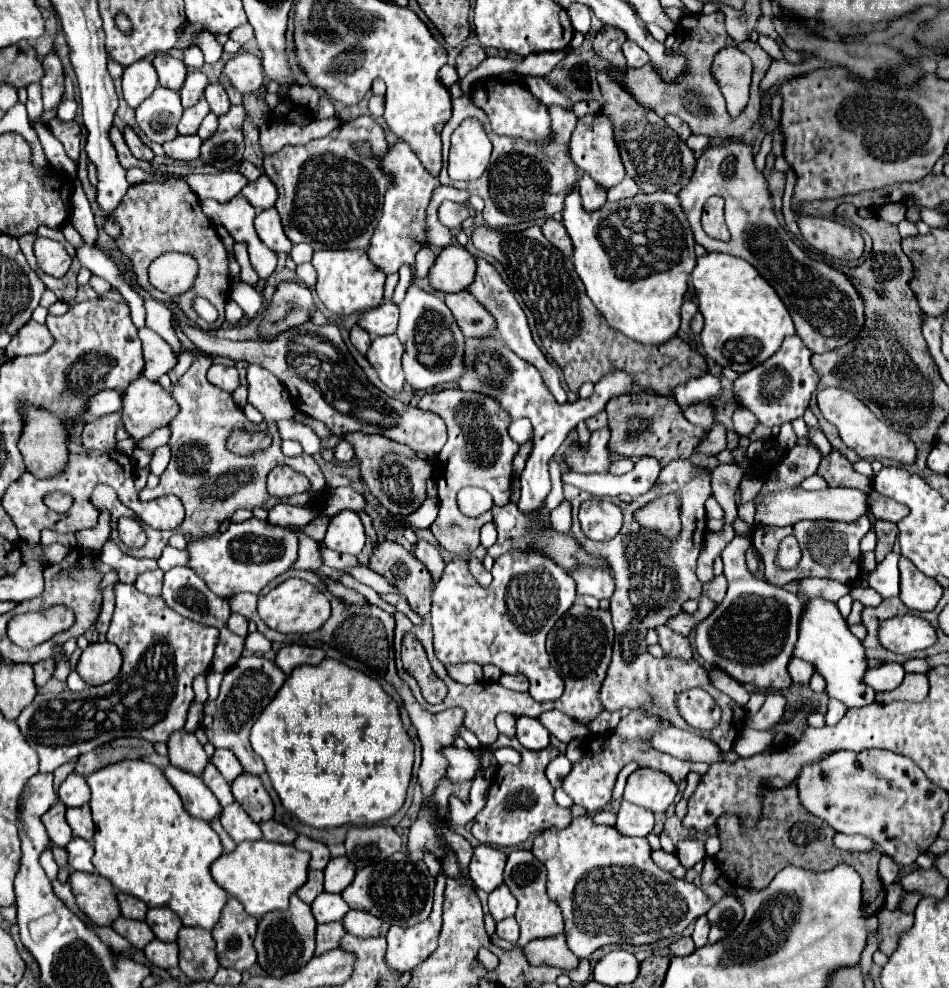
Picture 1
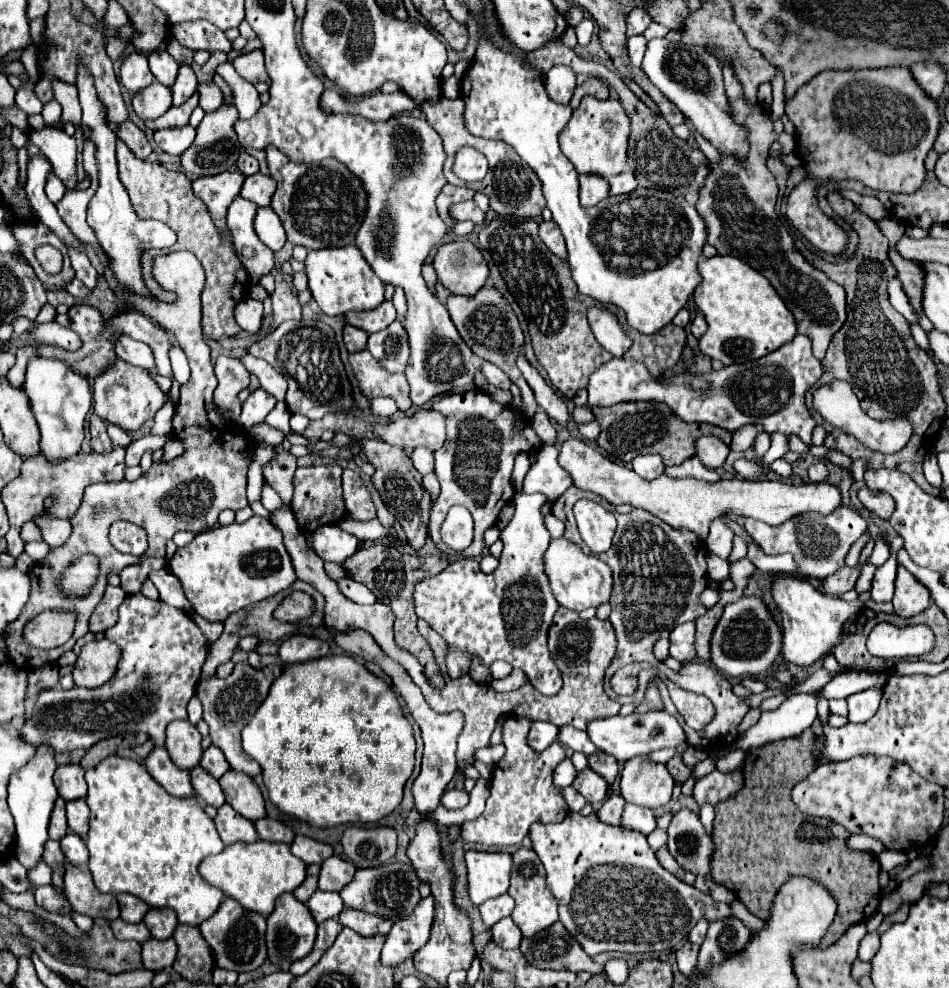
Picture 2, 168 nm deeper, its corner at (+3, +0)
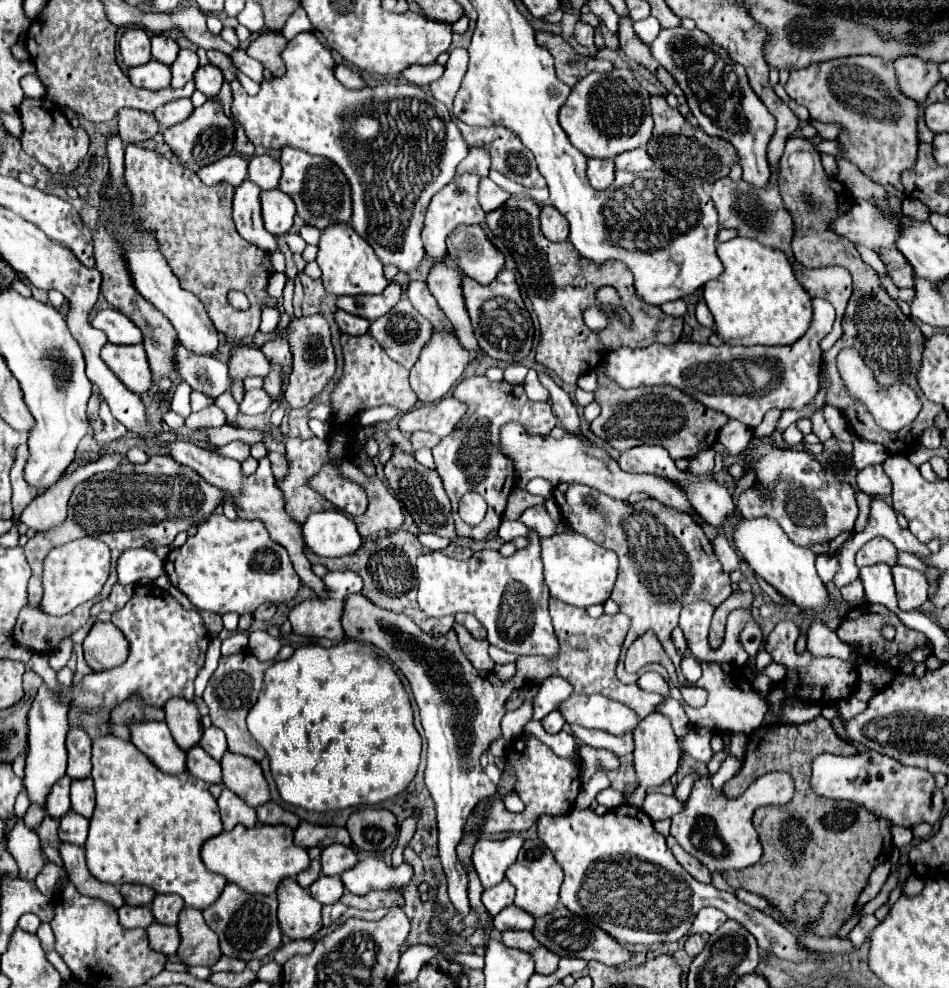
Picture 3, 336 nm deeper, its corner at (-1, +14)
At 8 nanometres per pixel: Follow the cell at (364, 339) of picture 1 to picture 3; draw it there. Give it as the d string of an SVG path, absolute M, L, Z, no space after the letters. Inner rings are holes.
M336 310L334 312L334 318L336 318L336 324L340 328L340 332L346 332L346 334L352 334L352 336L360 336L360 334L366 334L368 332L368 326L370 322L360 318L360 316L352 316L344 310Z

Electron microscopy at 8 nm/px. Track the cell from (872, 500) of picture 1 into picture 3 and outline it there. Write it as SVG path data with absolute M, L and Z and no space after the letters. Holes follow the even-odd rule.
M874 464L874 466L866 466L864 470L858 472L856 476L856 482L858 482L858 488L866 494L870 494L872 498L874 496L890 496L892 492L892 484L890 484L890 478L884 474L882 470L882 464Z

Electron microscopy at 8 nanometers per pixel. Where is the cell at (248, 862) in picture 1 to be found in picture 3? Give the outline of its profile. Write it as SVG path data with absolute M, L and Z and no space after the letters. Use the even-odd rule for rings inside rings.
M256 824L252 828L236 826L230 832L222 832L220 836L210 838L202 846L202 862L208 870L222 874L228 882L238 884L242 890L250 894L266 894L274 896L282 878L296 878L302 870L310 866L308 852L294 844L292 828L288 826L268 826Z

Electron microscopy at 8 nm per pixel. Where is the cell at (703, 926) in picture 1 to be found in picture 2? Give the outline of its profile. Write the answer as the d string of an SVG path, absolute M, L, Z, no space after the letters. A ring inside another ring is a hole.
M700 920L692 930L690 930L690 942L692 944L702 944L704 942L704 936L706 936L706 930L708 930L708 920Z

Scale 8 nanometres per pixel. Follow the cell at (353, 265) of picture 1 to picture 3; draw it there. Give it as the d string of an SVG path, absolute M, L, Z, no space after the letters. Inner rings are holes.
M332 224L322 230L320 236L320 252L318 252L318 264L322 268L322 282L324 288L336 296L348 294L380 294L388 286L388 280L382 272L382 262L376 258L374 250L352 230L350 224Z

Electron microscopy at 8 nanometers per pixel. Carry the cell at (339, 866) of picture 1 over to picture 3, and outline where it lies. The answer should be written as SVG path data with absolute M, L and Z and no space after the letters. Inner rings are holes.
M330 844L322 850L322 874L340 876L356 864L356 854L352 848L342 844Z

